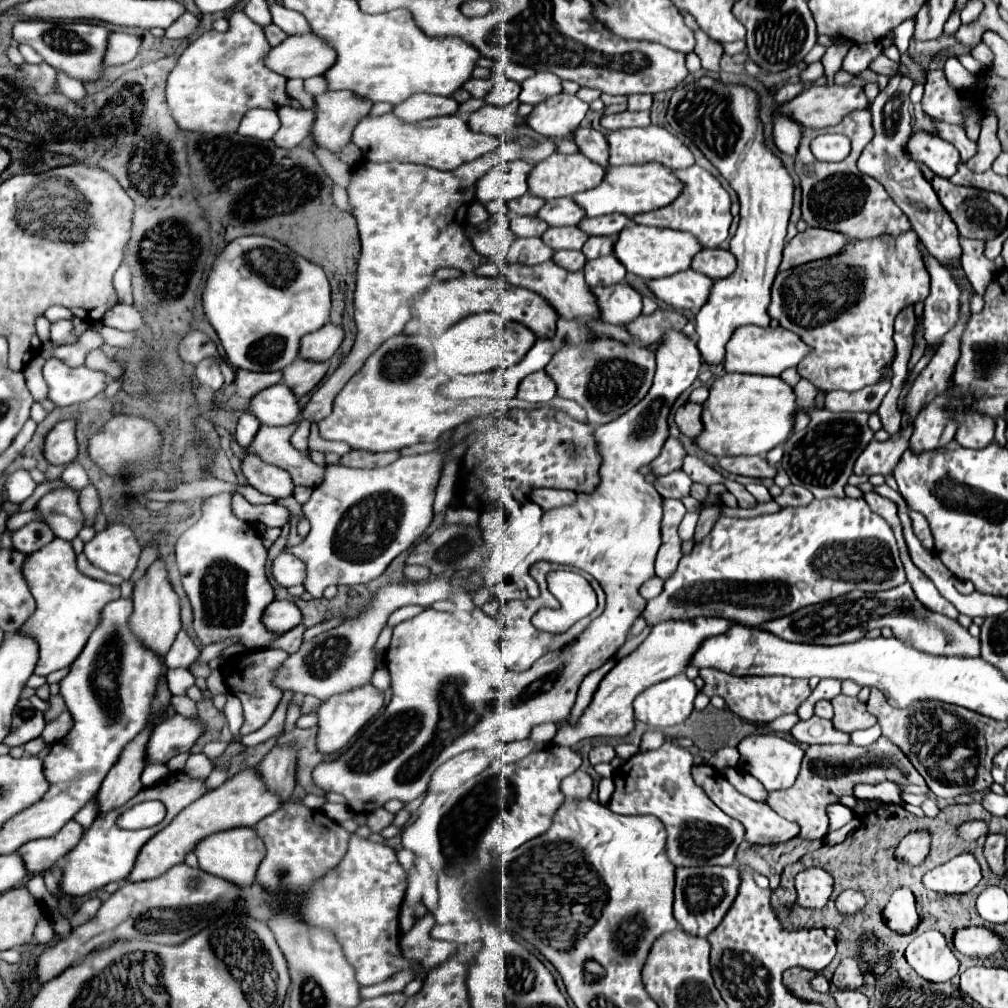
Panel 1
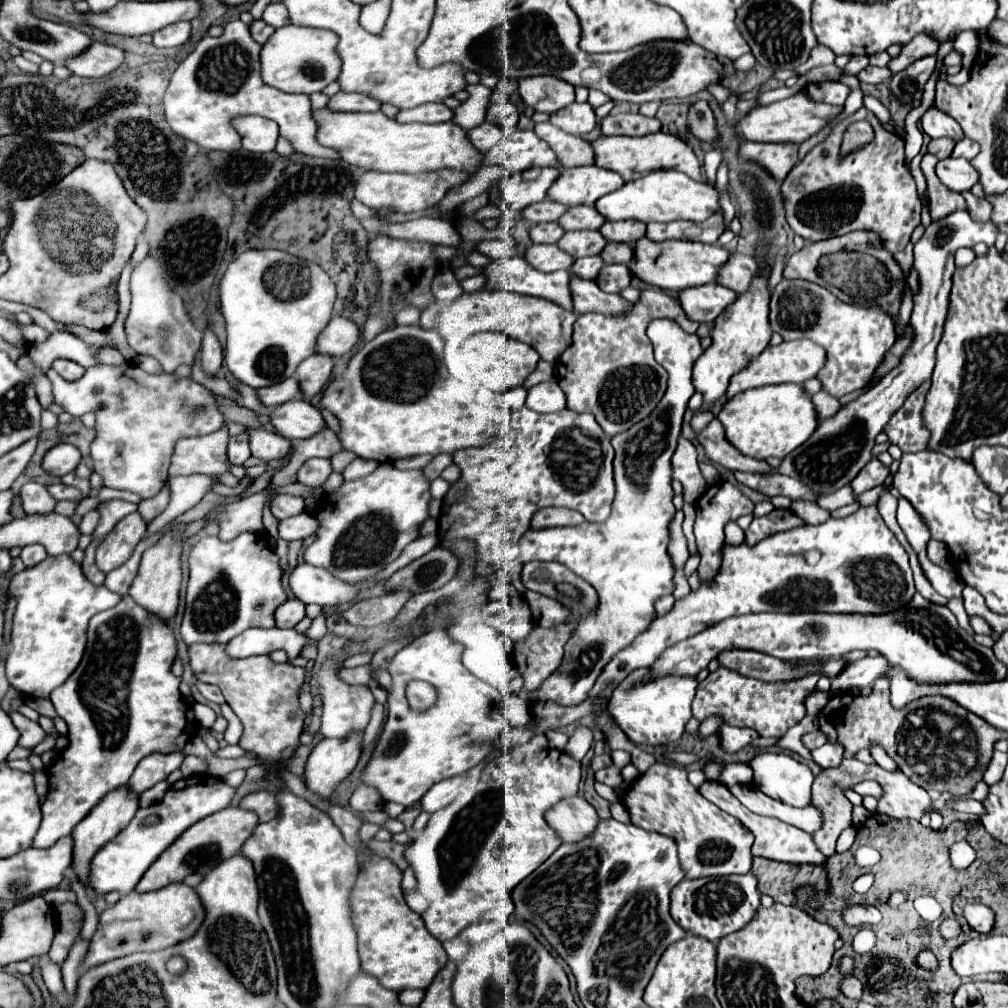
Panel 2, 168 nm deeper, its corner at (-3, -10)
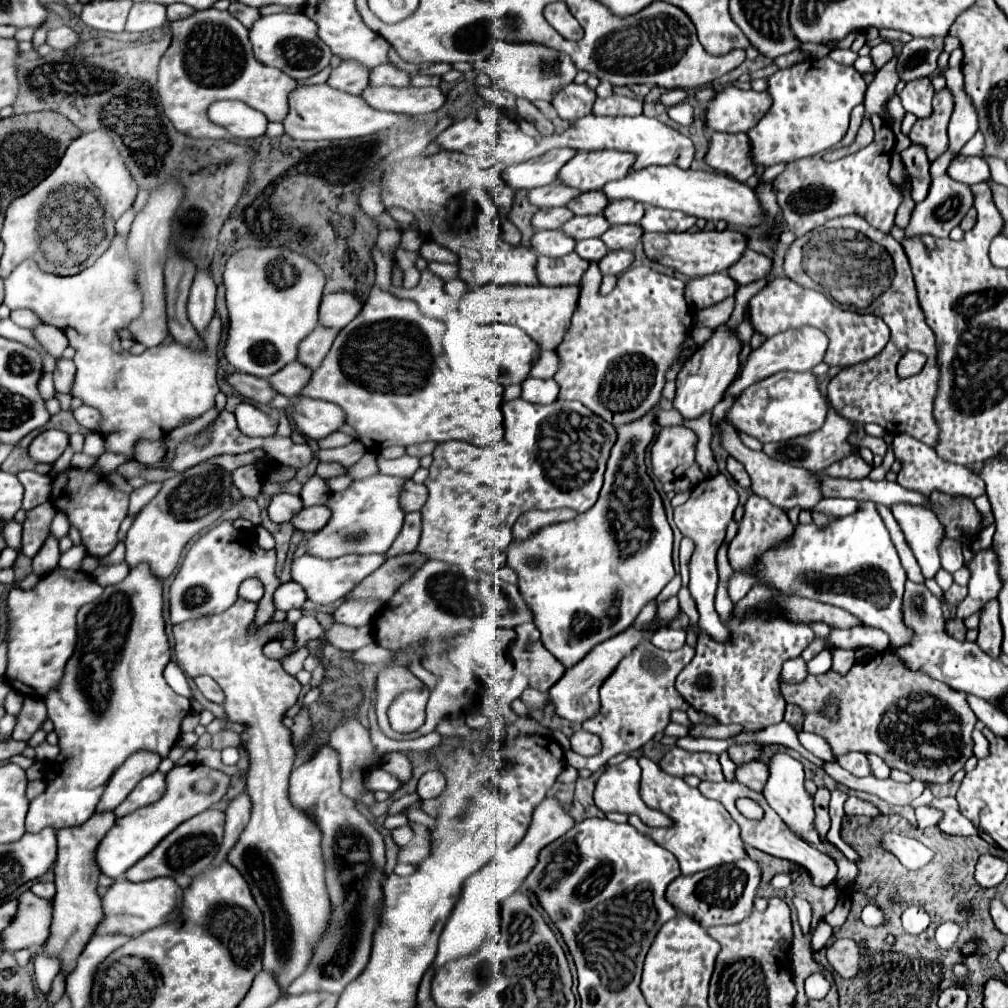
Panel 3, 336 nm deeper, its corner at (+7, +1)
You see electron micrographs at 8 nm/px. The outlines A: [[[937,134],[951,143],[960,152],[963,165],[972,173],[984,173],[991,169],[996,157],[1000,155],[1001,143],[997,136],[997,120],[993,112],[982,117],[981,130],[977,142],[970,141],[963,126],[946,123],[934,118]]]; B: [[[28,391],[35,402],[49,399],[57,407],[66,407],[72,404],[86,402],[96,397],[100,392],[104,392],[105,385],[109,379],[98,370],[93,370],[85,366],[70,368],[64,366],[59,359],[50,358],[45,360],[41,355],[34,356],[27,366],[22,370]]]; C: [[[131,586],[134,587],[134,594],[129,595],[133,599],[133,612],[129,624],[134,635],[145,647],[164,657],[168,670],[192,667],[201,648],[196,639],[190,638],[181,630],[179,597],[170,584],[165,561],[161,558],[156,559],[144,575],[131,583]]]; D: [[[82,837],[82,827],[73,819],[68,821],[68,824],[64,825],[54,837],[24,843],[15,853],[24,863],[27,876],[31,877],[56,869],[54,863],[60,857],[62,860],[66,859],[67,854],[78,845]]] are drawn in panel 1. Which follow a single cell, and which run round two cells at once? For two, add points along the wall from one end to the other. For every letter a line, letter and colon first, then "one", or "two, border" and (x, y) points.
A: two, border (977, 142), (974, 154), (962, 163)
B: two, border (46, 360), (42, 368), (42, 377), (47, 384), (48, 392), (46, 396), (48, 398)
C: two, border (181, 630), (176, 634), (168, 651), (163, 656)
D: one

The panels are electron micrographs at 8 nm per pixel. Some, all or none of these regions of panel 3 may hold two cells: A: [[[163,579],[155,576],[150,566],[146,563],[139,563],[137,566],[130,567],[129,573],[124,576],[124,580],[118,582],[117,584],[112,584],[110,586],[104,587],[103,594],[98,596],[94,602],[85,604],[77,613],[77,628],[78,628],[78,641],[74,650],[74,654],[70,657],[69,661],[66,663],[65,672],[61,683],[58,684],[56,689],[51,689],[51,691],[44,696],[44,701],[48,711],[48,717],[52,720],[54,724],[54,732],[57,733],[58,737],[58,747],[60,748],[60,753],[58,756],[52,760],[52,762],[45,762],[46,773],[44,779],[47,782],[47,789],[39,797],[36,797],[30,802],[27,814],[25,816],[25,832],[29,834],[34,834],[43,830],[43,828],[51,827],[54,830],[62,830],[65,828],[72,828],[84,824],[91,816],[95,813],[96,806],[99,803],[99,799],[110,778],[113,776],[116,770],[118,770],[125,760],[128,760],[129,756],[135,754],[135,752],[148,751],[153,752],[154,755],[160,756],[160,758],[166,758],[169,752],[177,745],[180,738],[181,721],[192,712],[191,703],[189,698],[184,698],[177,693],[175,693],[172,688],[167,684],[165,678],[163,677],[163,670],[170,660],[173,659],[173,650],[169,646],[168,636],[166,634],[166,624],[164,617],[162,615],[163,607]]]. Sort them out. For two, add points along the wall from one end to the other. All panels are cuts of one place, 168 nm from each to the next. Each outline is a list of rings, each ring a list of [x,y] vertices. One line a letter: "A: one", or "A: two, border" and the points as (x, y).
A: one

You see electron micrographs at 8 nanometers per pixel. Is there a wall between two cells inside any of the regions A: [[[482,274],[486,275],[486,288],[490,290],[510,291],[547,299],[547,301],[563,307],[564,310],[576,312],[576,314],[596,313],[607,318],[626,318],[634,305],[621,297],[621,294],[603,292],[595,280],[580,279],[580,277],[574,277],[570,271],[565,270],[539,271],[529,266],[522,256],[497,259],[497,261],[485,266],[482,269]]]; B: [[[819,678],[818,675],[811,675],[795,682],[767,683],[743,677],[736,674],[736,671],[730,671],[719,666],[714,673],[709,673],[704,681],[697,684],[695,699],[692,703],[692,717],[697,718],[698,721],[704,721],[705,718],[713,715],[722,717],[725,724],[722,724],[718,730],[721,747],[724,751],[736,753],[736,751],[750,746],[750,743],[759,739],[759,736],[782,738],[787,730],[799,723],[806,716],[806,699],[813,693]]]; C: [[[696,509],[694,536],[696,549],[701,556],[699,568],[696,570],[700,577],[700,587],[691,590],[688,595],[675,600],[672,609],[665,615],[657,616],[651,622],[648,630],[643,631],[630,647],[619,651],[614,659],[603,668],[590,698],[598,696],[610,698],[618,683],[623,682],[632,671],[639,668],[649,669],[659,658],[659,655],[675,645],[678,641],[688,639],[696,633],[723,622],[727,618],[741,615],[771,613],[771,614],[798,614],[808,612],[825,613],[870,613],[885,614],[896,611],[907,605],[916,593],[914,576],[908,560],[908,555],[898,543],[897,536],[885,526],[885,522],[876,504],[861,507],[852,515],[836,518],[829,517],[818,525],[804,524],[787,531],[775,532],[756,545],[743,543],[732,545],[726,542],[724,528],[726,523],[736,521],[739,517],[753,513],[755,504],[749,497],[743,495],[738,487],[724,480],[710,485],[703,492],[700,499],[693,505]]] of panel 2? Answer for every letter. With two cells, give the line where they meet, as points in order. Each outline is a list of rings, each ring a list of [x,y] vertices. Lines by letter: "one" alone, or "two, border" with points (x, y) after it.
A: two, border (572, 276), (569, 285), (574, 311)
B: two, border (725, 724), (747, 726), (759, 735)
C: two, border (725, 541), (720, 551), (718, 568), (707, 580), (700, 580)

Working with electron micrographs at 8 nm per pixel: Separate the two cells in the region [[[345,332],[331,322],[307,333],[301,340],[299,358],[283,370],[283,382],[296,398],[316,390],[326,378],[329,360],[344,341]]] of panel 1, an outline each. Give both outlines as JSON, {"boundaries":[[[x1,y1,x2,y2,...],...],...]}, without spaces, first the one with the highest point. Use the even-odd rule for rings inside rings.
{"boundaries":[[[328,322,321,329,302,337,299,358,311,361,330,360,337,353,344,336,345,332,338,325]],[[297,358,284,368,283,382,292,390,296,398,300,398,316,390,326,378,328,368,329,360,311,361,306,358]]]}

